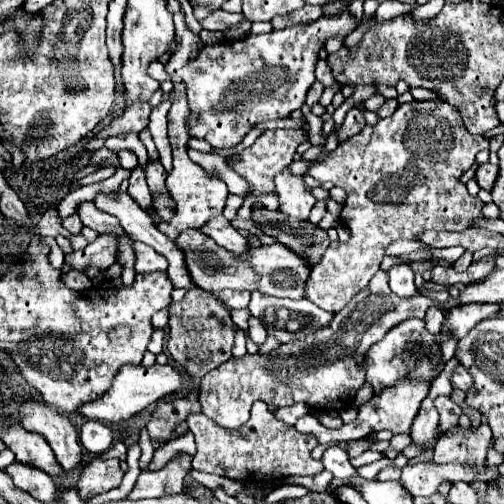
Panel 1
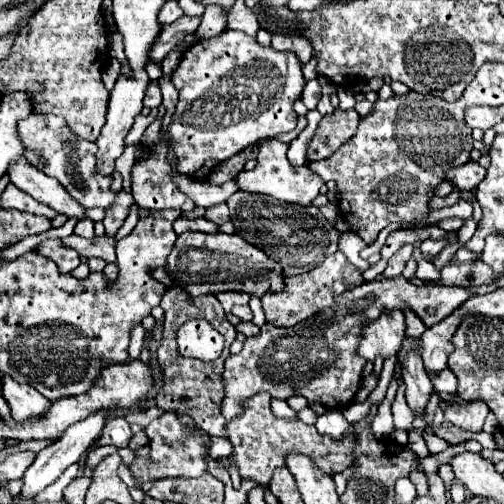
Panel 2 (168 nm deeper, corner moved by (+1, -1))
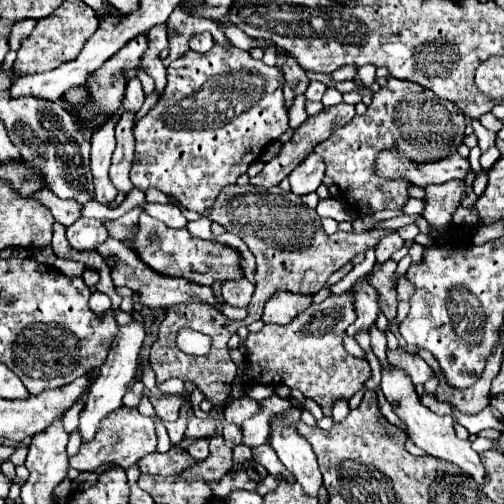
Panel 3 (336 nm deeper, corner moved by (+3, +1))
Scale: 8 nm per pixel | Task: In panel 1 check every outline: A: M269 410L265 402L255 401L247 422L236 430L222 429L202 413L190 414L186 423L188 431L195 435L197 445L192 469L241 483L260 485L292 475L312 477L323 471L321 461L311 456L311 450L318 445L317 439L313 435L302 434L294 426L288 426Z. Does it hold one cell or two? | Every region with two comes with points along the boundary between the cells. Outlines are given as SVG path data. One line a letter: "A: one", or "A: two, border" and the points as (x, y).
A: one

